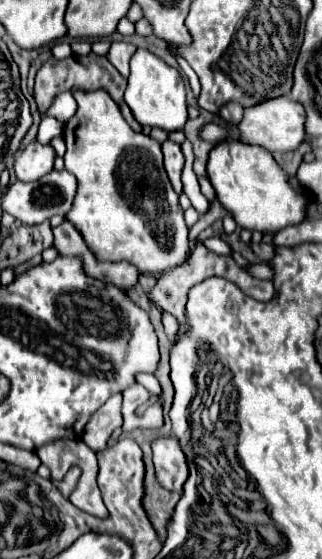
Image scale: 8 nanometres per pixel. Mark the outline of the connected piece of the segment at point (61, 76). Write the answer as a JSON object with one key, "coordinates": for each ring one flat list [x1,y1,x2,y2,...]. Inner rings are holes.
{"coordinates":[[89,54,89,56,69,56,69,58,63,58,63,60,55,60,55,58,49,58,41,70,37,72,37,78,35,78,35,88,33,88,33,98,37,102,37,108,39,112,47,112,47,108,51,106,53,98,61,92,67,92,67,90,83,90,83,92,93,92,93,90,105,90,109,92,109,96,117,102,117,106,121,108,121,114,123,118,127,120,127,124,131,128,135,128,135,132,141,132,141,126,137,124,137,120,131,116,131,110,129,106,125,104,123,100,123,92,125,92,125,84,127,80,115,70,115,66,107,60,107,58,99,58,95,54]]}

